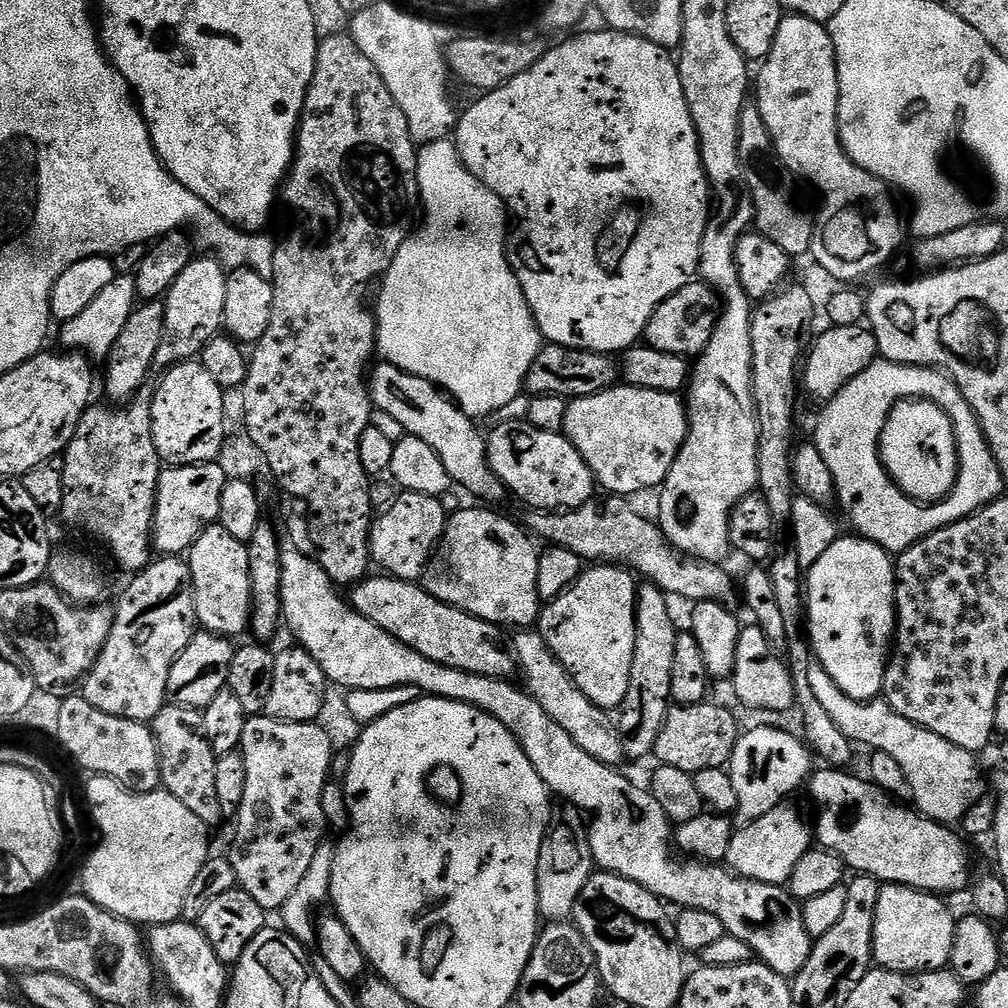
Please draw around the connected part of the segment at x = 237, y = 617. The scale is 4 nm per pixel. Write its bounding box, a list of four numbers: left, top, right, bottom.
[186,523,253,638]

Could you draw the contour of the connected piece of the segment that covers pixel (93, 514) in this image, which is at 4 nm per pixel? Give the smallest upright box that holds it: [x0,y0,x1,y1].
[58,390,162,574]

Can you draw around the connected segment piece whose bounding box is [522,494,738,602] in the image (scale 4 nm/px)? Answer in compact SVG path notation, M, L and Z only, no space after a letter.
M608 494L603 498L605 500L590 499L581 508L555 512L529 511L529 516L522 520L523 527L537 541L548 540L544 542L553 548L565 548L578 554L581 561L627 566L633 573L641 577L644 575L644 578L657 585L661 592L672 598L681 596L684 600L692 600L691 602L728 602L735 592L737 595L737 585L736 588L732 585L731 578L717 563L691 559L673 548L664 539L659 523L652 521L651 524L646 517L639 516L628 505L631 503L625 497Z

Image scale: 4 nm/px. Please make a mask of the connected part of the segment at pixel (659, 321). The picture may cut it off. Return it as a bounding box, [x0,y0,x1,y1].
[646,282,722,357]

